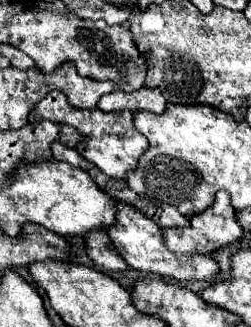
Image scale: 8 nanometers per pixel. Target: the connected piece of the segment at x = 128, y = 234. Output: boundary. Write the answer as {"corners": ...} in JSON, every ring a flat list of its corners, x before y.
{"corners":[[117,203,117,223,107,229,107,235,111,237,119,253,123,253,127,265,137,271,155,273,175,281,207,281,207,283,211,283,219,275,219,265,211,257,183,257,171,253,163,241,163,231,159,229,159,225,155,225,155,221,151,221,147,215,143,215,139,209,131,205]]}

